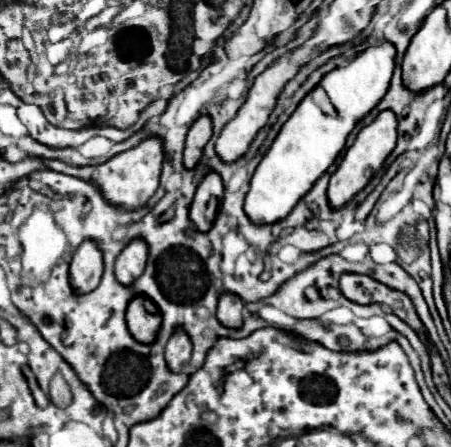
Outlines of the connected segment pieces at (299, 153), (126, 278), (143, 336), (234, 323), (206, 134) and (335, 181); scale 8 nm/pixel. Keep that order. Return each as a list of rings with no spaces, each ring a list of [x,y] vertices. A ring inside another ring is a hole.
[[[383,42],[361,52],[347,66],[329,72],[321,80],[321,88],[327,92],[335,108],[335,116],[323,114],[323,110],[311,100],[311,96],[303,98],[293,116],[281,128],[279,136],[273,140],[269,152],[263,156],[251,178],[251,188],[245,198],[245,214],[253,224],[275,224],[285,220],[295,204],[311,190],[317,178],[325,174],[325,170],[345,148],[347,136],[351,134],[355,124],[365,114],[369,114],[385,96],[395,68],[393,58],[393,44]]]
[[[133,240],[121,250],[115,262],[115,278],[123,286],[131,286],[145,270],[147,264],[147,246],[143,240]]]
[[[135,296],[127,308],[127,326],[137,342],[151,344],[161,328],[161,312],[147,304],[143,296]]]
[[[221,294],[219,308],[217,308],[217,320],[225,328],[241,328],[243,324],[243,306],[245,302],[235,294]]]
[[[201,116],[189,130],[185,140],[185,152],[183,152],[183,166],[187,170],[195,168],[199,158],[203,156],[203,148],[211,138],[211,122],[209,116]]]
[[[389,110],[381,112],[369,126],[365,126],[365,128],[359,132],[355,144],[345,152],[345,156],[343,156],[339,168],[337,168],[335,174],[331,176],[329,190],[327,190],[327,198],[329,198],[329,206],[331,206],[333,210],[339,210],[341,206],[345,206],[357,192],[361,192],[361,190],[369,184],[373,172],[379,170],[379,168],[383,166],[385,158],[393,152],[395,140],[397,140],[397,118],[395,118],[395,114],[389,112]]]

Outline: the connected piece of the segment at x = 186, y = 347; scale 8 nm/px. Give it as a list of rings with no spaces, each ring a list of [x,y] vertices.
[[[175,330],[165,348],[165,360],[171,372],[181,372],[183,366],[191,360],[191,342],[183,330]]]

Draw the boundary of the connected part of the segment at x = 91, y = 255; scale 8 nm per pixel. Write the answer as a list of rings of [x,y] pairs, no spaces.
[[[85,240],[69,266],[69,284],[75,294],[87,294],[93,292],[99,286],[103,274],[103,258],[101,252],[97,250],[95,242]]]

